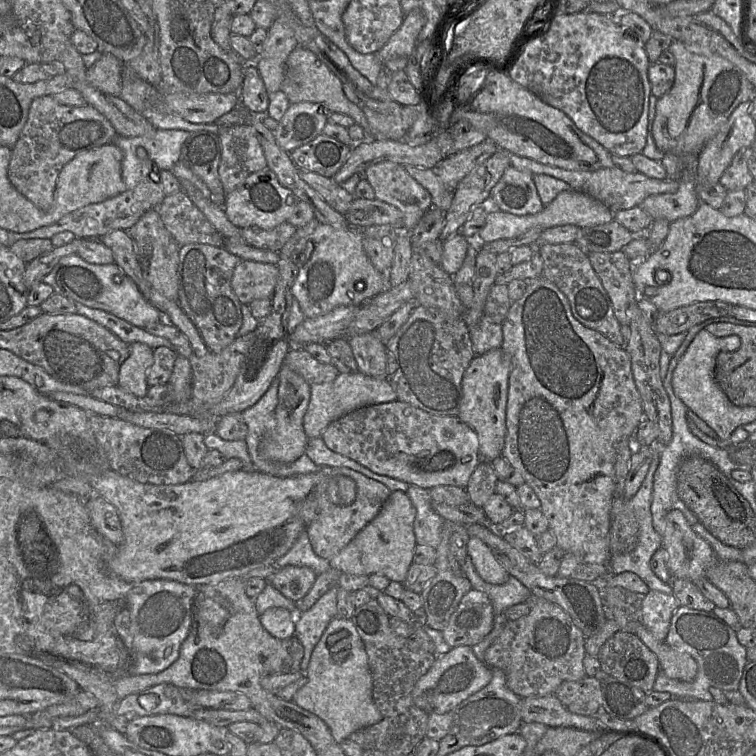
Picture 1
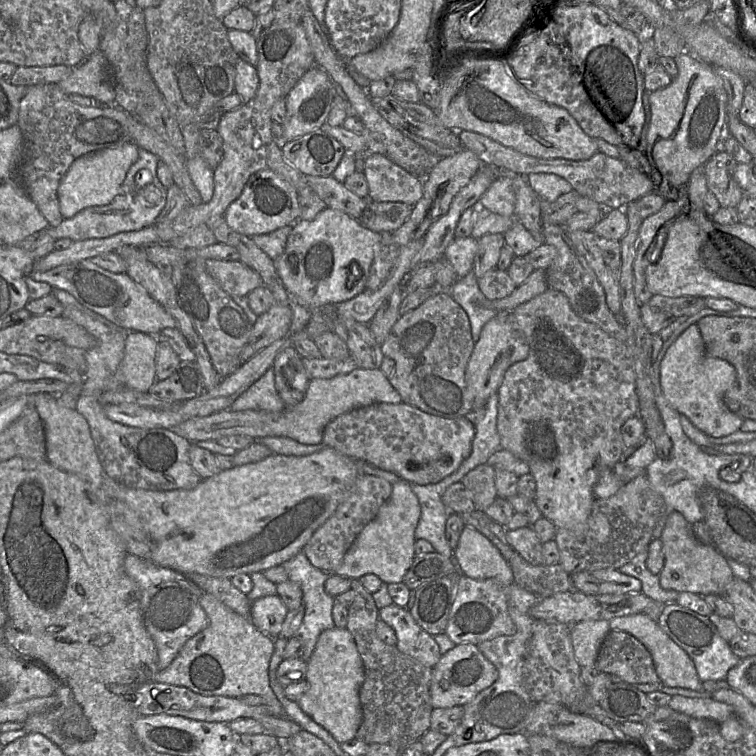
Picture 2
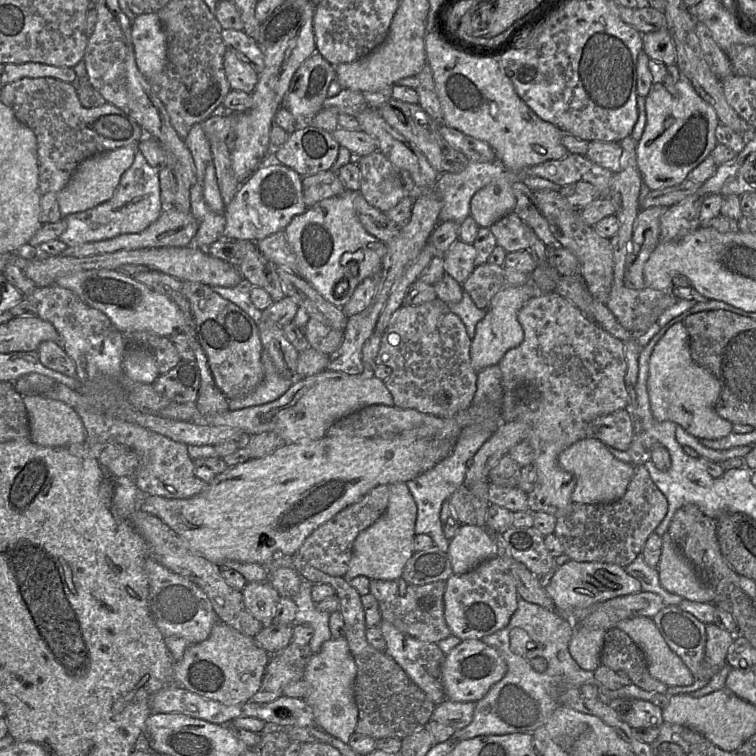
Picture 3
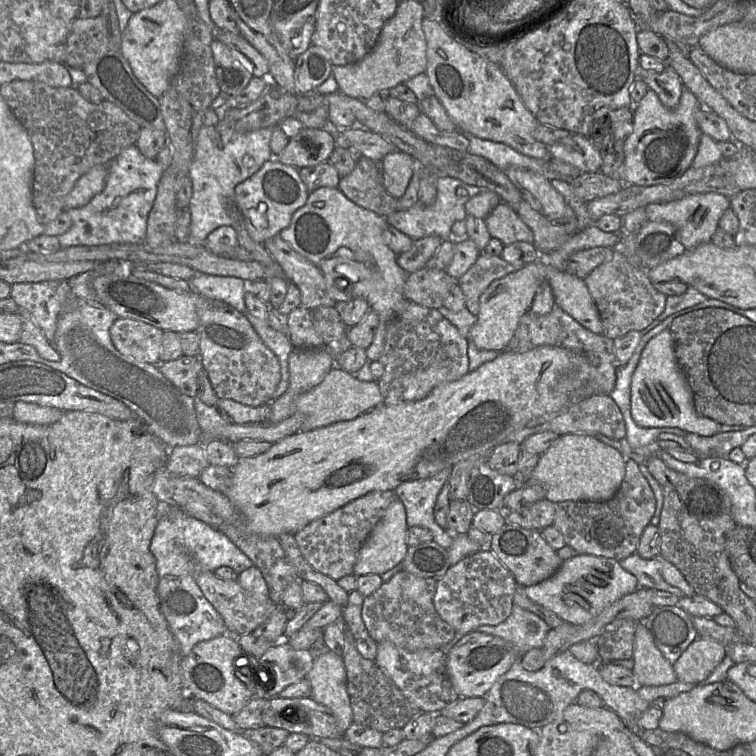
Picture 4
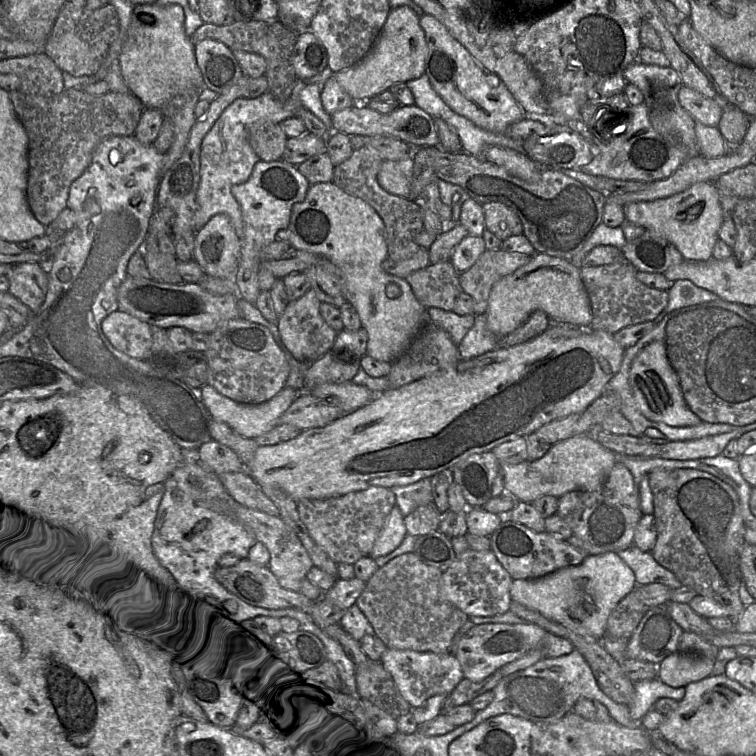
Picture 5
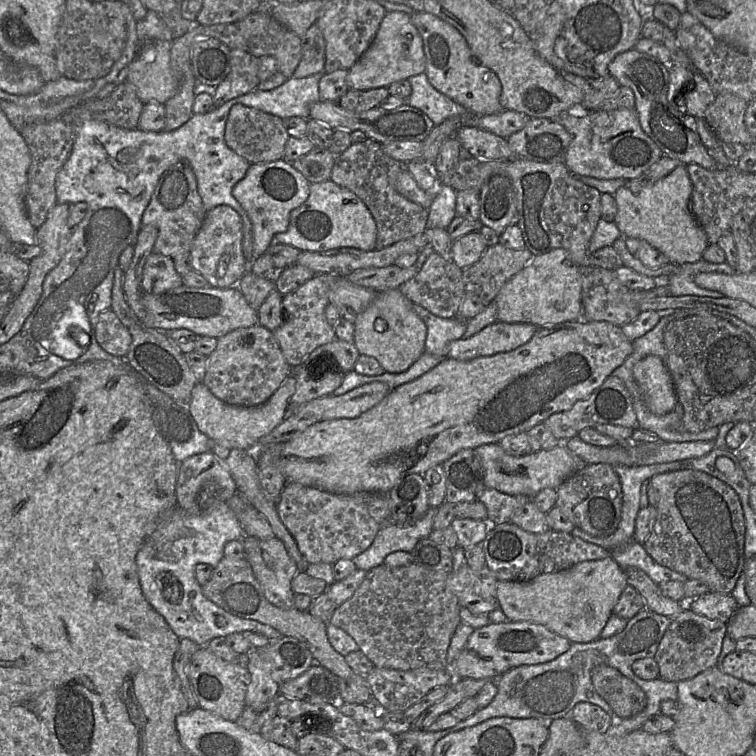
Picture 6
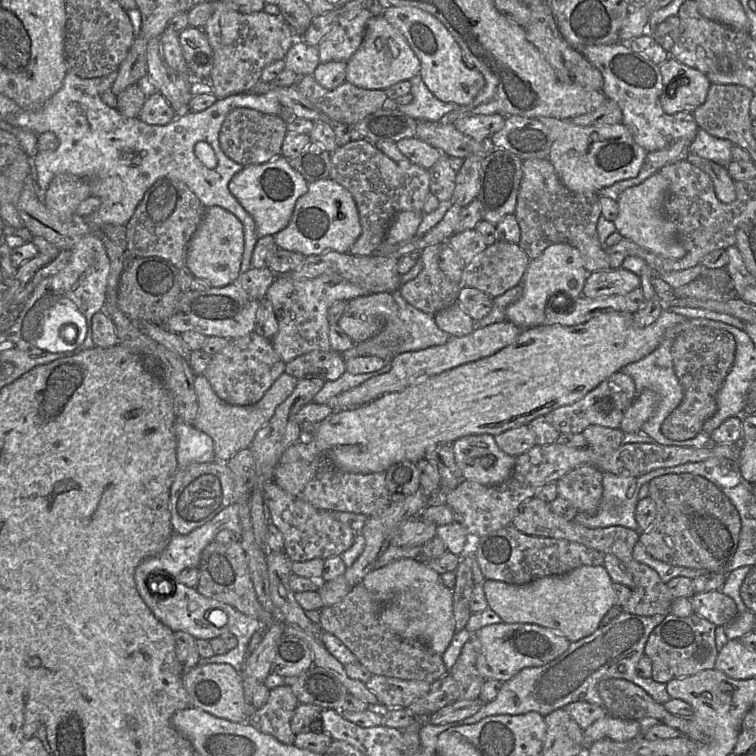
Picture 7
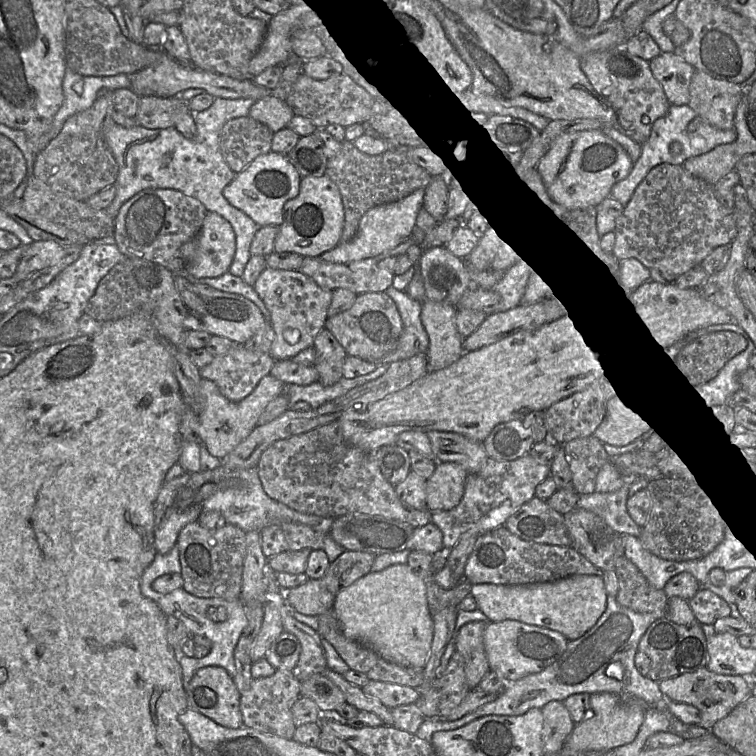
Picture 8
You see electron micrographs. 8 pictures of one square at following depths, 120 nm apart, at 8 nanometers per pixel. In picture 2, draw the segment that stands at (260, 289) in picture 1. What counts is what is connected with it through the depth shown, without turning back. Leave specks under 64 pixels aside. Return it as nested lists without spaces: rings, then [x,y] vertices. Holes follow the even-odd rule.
[[[208,259],[205,262],[205,268],[230,296],[247,297],[252,290],[263,286],[260,274],[240,260]]]

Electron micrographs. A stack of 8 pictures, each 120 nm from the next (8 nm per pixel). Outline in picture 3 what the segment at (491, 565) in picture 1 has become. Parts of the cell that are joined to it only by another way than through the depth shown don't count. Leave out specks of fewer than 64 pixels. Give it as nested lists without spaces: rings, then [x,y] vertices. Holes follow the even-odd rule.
[[[474,524],[461,525],[448,547],[455,574],[466,573],[496,554],[496,539],[486,527]]]

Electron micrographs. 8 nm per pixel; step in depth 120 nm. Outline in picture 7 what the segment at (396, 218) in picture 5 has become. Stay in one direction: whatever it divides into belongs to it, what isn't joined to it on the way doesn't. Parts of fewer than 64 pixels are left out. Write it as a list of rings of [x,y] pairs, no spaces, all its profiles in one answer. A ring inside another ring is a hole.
[[[367,139],[351,140],[331,154],[329,178],[345,187],[356,202],[362,231],[349,250],[352,255],[373,254],[382,244],[395,215],[402,211],[422,211],[431,193],[429,170],[411,161],[397,162]]]

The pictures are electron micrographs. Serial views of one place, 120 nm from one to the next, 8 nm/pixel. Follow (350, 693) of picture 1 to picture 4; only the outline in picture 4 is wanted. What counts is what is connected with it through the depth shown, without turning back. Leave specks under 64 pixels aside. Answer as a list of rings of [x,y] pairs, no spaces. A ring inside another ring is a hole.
[[[330,650],[320,652],[306,678],[311,683],[311,698],[332,712],[339,731],[344,734],[353,722],[353,713],[342,655]]]

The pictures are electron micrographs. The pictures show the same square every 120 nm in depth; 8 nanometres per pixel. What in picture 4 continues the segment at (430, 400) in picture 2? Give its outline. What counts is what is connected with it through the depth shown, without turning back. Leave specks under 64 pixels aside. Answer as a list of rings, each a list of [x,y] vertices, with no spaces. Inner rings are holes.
[[[408,300],[387,326],[378,361],[385,367],[383,376],[377,380],[385,404],[421,400],[436,386],[458,380],[470,371],[467,338],[438,309]]]

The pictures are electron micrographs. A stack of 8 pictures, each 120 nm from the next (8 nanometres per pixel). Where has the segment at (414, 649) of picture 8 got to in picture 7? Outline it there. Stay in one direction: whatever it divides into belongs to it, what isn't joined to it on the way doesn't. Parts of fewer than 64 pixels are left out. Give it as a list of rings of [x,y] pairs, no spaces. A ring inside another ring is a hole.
[[[412,558],[394,560],[365,575],[363,586],[381,602],[380,621],[405,640],[413,640],[442,655],[454,632],[453,594],[445,586],[440,574]]]

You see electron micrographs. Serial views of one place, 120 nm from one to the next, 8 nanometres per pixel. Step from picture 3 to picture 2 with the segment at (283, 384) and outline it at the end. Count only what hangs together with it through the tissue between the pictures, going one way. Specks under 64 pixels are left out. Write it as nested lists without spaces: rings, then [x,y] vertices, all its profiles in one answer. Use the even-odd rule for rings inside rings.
[[[272,367],[242,392],[230,406],[233,411],[265,410],[279,412],[284,408],[285,404],[275,386],[275,373]]]

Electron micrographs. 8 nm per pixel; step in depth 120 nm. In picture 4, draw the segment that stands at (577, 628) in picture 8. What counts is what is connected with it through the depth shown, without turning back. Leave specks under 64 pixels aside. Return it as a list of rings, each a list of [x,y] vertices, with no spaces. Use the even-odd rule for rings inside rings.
[[[578,554],[564,560],[550,578],[524,587],[524,592],[529,599],[554,612],[565,623],[581,625],[636,589],[638,589],[637,578],[623,569],[619,561],[607,557]]]

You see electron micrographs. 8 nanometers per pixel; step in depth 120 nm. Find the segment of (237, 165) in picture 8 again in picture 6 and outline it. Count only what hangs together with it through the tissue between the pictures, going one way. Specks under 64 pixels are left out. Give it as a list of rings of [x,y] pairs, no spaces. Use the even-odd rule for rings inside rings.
[[[240,104],[231,108],[224,133],[227,146],[250,164],[268,163],[283,159],[285,145],[289,137],[283,119]]]

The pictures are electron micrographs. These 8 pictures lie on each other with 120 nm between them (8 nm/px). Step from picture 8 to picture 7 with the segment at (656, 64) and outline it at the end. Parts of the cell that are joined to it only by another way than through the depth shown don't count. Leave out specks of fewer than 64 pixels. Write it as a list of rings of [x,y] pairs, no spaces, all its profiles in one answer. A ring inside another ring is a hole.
[[[673,57],[661,64],[659,70],[663,83],[660,103],[665,113],[693,113],[705,102],[712,83],[700,71],[681,64]]]

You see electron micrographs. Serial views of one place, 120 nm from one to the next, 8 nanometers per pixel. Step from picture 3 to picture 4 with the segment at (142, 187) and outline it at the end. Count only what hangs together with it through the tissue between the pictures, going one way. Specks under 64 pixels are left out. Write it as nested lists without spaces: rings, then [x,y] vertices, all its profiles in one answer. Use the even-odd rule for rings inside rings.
[[[131,145],[125,148],[120,154],[118,154],[114,159],[112,159],[108,164],[108,174],[106,178],[106,184],[102,192],[95,195],[91,201],[85,206],[79,208],[68,209],[67,212],[71,217],[72,225],[70,229],[62,235],[57,236],[61,249],[68,248],[71,246],[97,246],[97,245],[108,245],[108,244],[137,244],[145,241],[146,231],[147,231],[147,222],[149,213],[153,207],[156,195],[159,180],[162,176],[164,169],[157,162],[157,160],[149,159],[145,157],[139,148],[136,145]]]

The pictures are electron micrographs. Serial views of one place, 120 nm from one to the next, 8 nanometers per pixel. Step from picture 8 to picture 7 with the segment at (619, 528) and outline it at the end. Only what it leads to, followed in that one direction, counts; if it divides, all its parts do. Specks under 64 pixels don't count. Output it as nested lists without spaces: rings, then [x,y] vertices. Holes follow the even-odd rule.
[[[671,467],[659,468],[639,477],[622,477],[604,472],[603,495],[596,514],[578,512],[574,521],[589,528],[622,526],[638,531],[635,513],[641,487],[656,477],[672,474]]]

